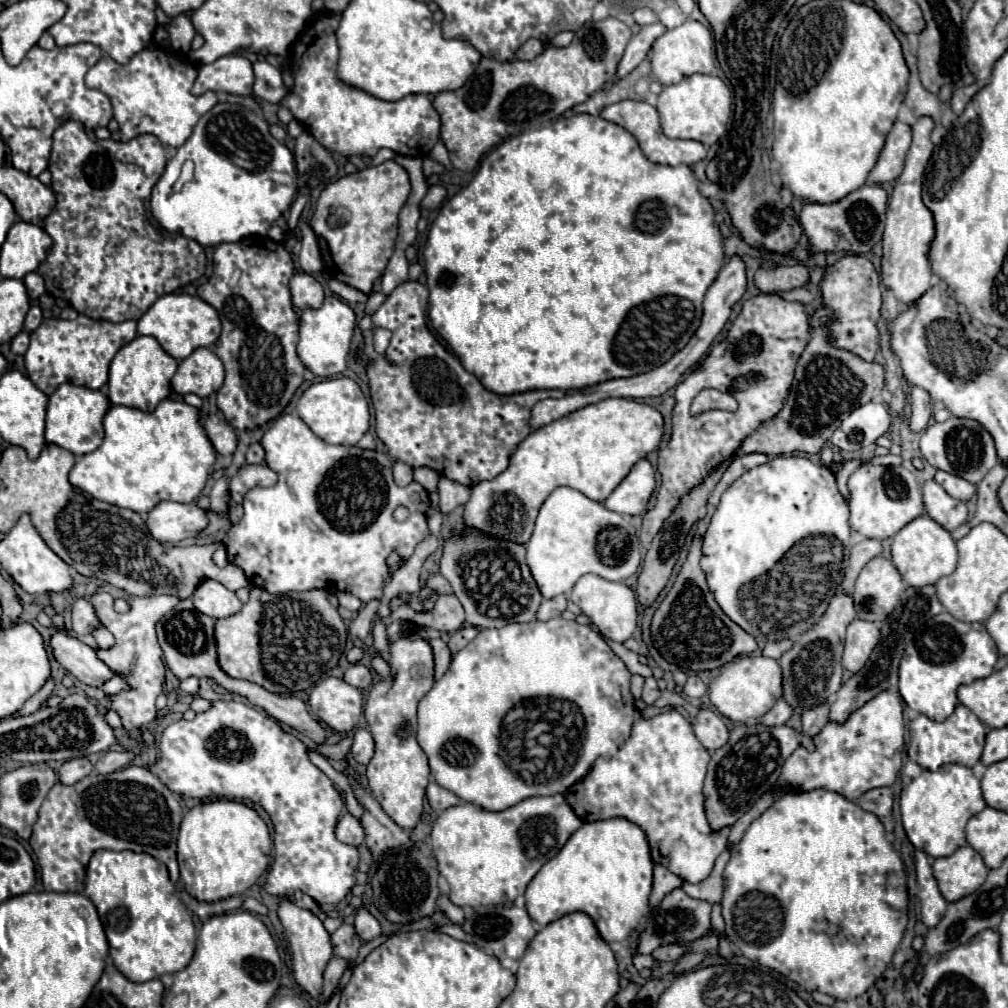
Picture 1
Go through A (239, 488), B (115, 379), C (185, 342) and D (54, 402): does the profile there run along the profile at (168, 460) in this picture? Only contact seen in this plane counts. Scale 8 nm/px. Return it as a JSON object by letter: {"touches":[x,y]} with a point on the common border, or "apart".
{"A":"apart","B":{"touches":[138,408]},"C":"apart","D":{"touches":[102,437]}}

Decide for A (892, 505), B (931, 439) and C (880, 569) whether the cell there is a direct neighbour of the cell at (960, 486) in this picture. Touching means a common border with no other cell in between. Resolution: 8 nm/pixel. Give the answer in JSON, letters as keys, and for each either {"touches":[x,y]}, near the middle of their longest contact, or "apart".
{"A":"apart","B":{"touches":[957,476]},"C":"apart"}

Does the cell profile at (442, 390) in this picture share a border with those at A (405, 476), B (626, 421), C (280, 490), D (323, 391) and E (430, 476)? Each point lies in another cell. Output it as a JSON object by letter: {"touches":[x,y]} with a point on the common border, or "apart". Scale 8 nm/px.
{"A":{"touches":[404,462]},"B":{"touches":[508,461]},"C":{"touches":[389,454]},"D":{"touches":[372,414]},"E":{"touches":[430,468]}}

